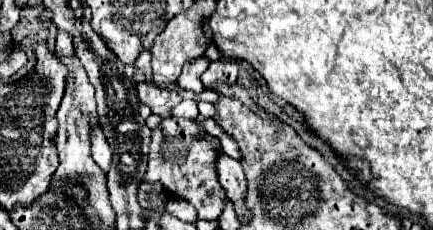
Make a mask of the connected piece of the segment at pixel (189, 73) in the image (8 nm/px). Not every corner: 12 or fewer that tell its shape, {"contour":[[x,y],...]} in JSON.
{"contour":[[205,55],[183,67],[177,85],[203,91],[201,75],[209,61]]}

